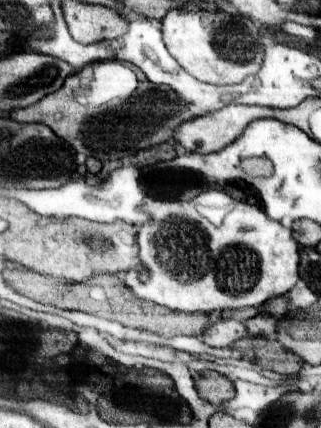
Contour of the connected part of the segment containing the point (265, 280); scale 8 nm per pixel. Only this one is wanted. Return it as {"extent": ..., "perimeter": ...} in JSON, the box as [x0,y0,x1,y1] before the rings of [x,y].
{"extent":[131,188,299,312],"perimeter":[[[207,188],[203,190],[199,196],[195,196],[193,200],[169,200],[169,202],[159,202],[155,200],[151,206],[149,206],[149,216],[151,220],[147,224],[143,224],[139,228],[139,234],[137,234],[137,244],[139,244],[139,258],[143,262],[143,266],[147,268],[149,272],[149,280],[147,282],[141,282],[141,284],[135,284],[131,286],[131,292],[143,300],[149,300],[149,302],[155,302],[155,304],[161,304],[165,308],[173,308],[173,310],[179,310],[179,312],[215,312],[215,310],[225,310],[225,308],[245,308],[245,306],[261,306],[263,302],[267,302],[269,298],[275,298],[275,296],[283,296],[287,294],[299,280],[299,246],[297,242],[293,240],[293,234],[291,234],[291,228],[285,228],[281,226],[279,222],[267,218],[267,214],[257,208],[257,206],[251,206],[251,204],[245,204],[241,200],[235,200],[231,198],[227,192],[223,190],[217,190],[217,188]]]}

